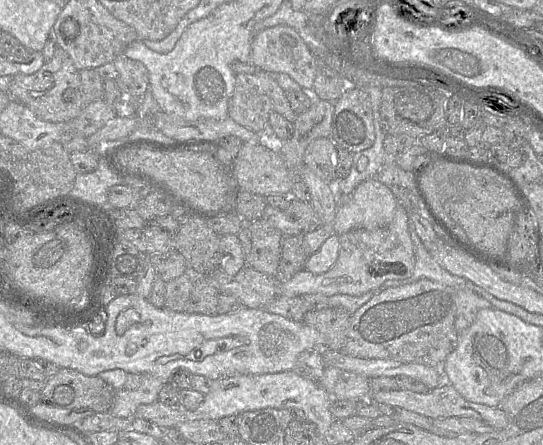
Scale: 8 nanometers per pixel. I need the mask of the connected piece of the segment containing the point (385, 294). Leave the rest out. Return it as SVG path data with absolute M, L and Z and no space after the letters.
M429 279L390 287L373 296L349 318L349 327L342 351L363 359L390 359L440 368L457 345L459 333L455 330L457 289Z

